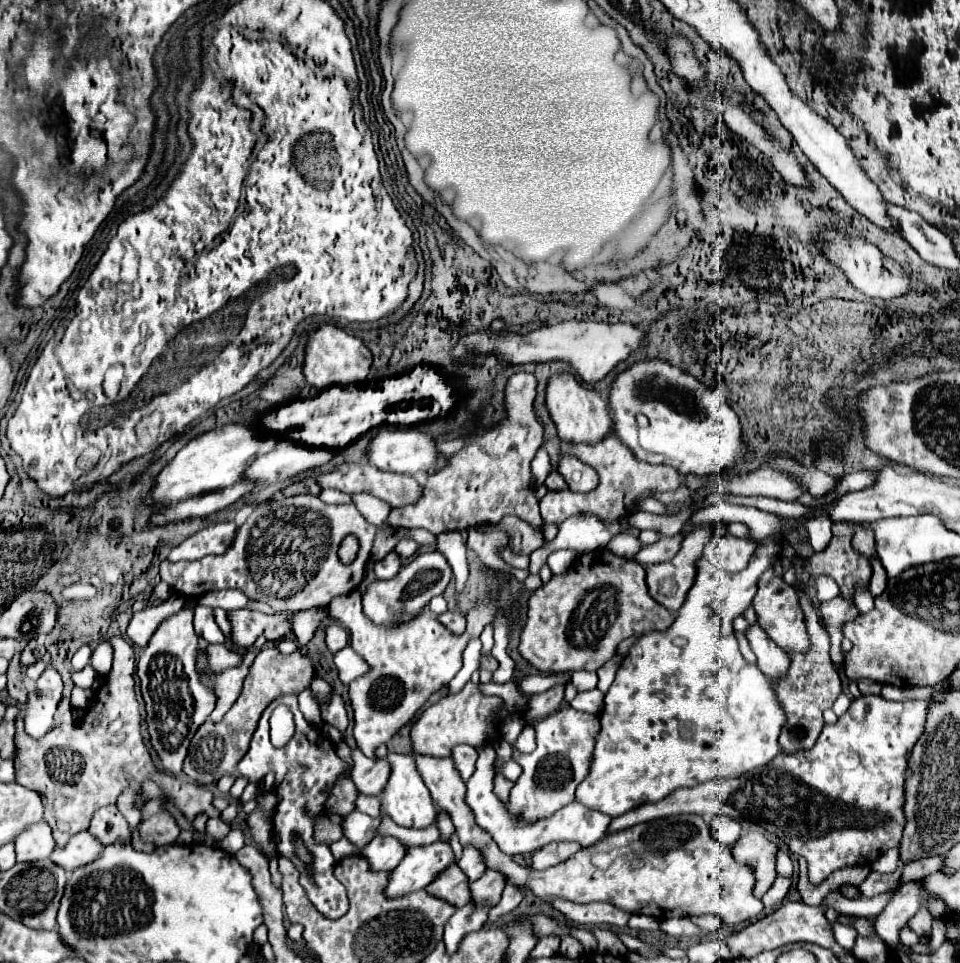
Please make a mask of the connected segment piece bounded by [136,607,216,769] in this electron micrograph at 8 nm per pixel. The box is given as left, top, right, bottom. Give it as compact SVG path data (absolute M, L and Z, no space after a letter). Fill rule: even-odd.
M184 607L176 615L166 619L156 629L148 647L142 651L138 659L136 673L146 705L150 743L158 753L164 769L182 769L184 757L190 747L190 739L216 707L216 695L212 687L202 683L202 671L196 669L196 655L200 649L192 627L192 615L194 611ZM162 645L166 645L166 651Z

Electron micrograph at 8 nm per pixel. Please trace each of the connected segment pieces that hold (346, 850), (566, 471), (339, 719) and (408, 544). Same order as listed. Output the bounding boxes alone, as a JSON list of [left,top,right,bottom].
[[330,837,359,862],[558,455,598,493],[320,693,348,733],[394,539,418,561]]

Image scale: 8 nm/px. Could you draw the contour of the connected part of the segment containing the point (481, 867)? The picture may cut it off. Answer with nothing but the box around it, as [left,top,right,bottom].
[458,847,486,883]

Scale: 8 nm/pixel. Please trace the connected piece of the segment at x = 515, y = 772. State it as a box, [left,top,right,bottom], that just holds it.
[502,761,522,781]

